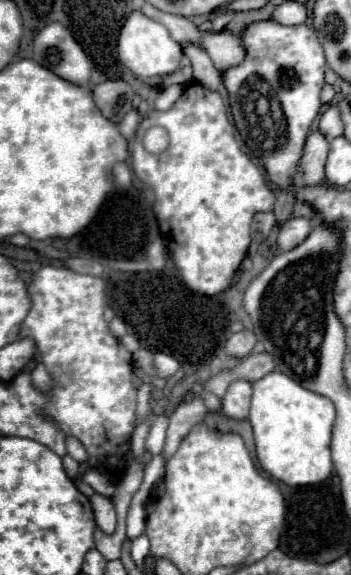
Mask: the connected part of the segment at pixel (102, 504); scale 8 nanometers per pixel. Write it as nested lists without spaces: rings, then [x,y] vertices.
[[[93,494],[91,498],[91,504],[93,504],[93,510],[95,510],[95,520],[97,520],[97,526],[105,532],[105,534],[115,534],[115,510],[113,510],[113,504],[107,496],[101,496],[101,494]]]

